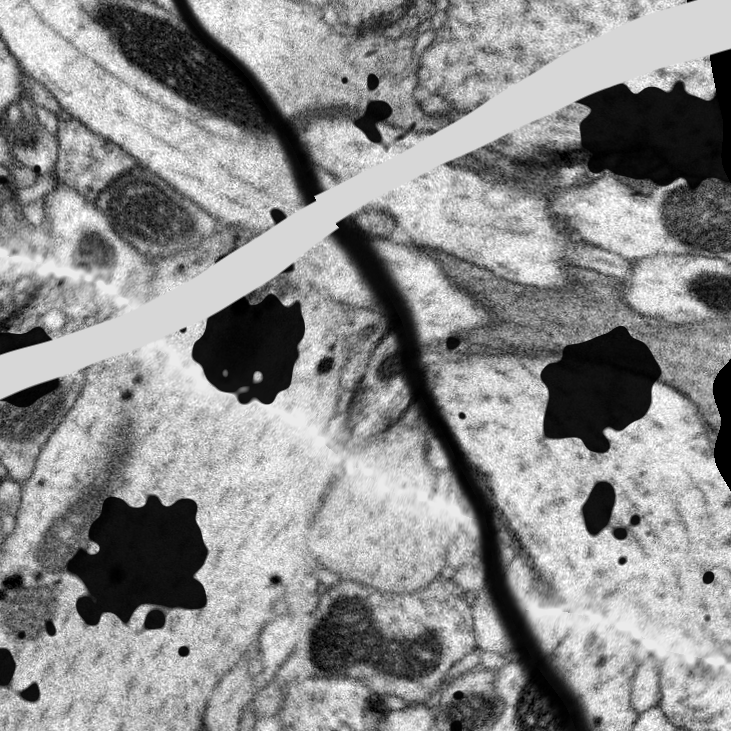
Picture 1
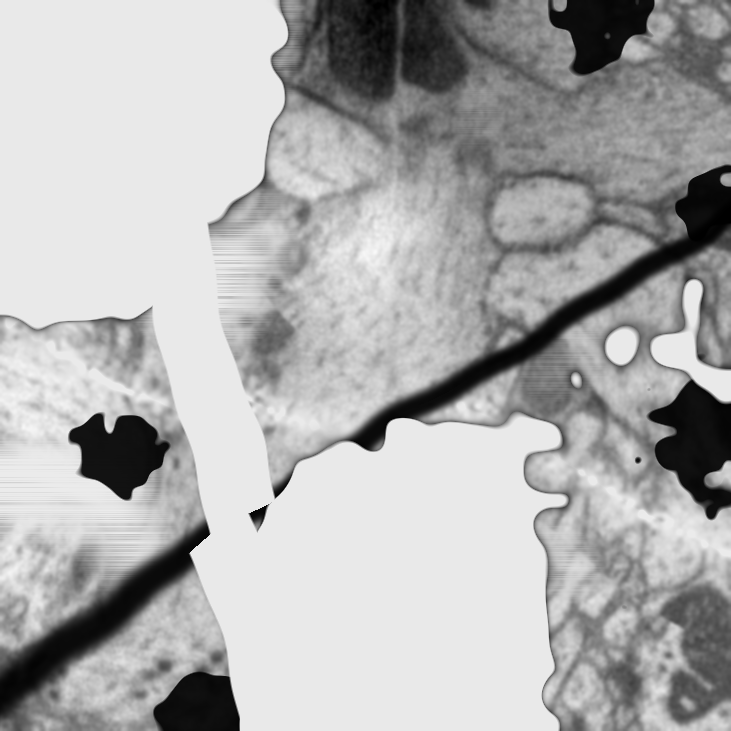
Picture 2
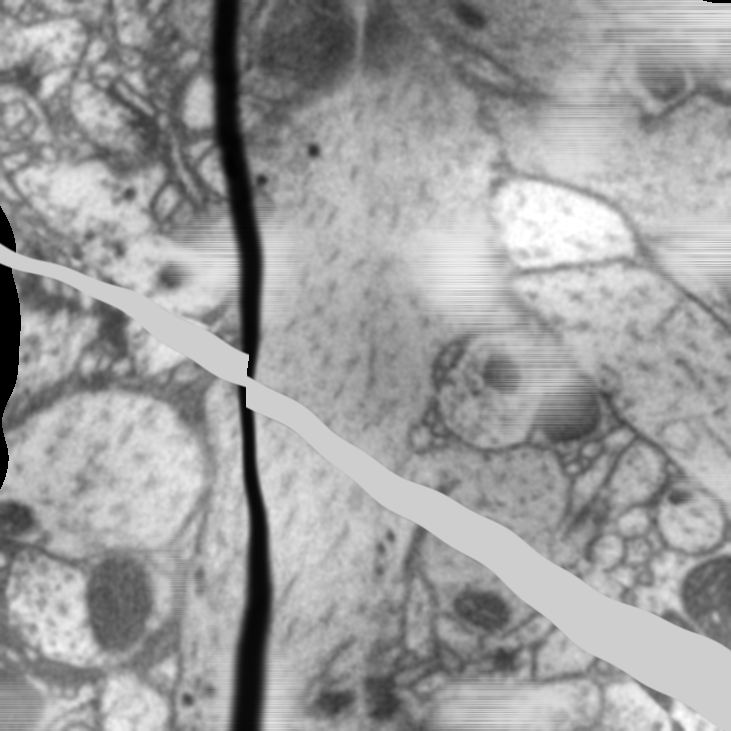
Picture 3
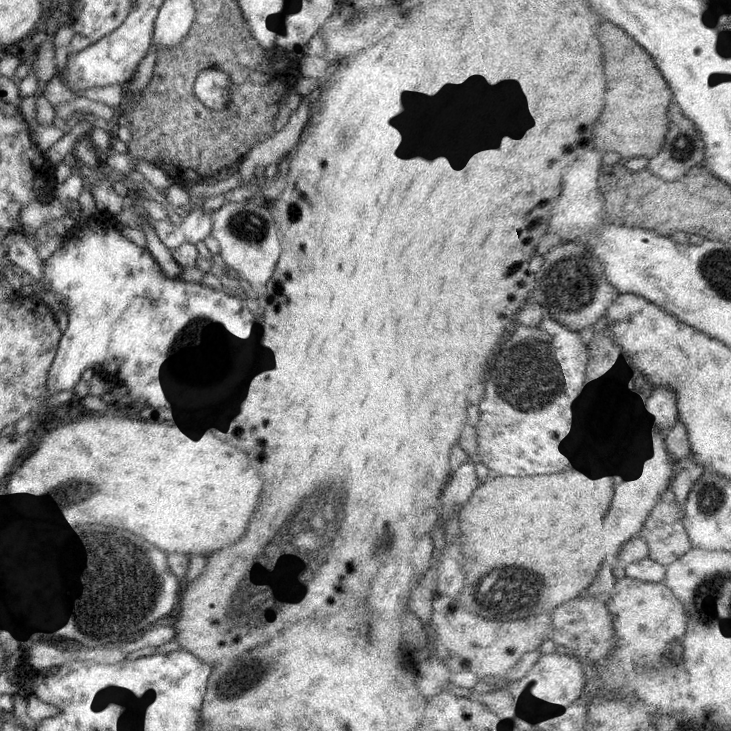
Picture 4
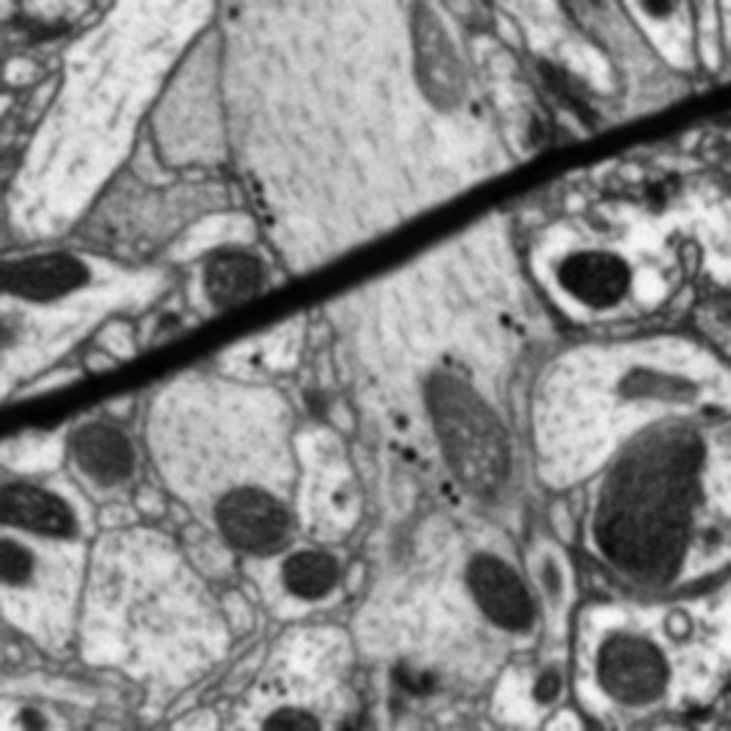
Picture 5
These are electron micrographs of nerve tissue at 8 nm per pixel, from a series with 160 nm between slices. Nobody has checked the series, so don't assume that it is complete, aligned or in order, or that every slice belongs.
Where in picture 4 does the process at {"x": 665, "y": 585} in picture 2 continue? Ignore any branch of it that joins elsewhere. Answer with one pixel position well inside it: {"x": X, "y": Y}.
{"x": 722, "y": 518}

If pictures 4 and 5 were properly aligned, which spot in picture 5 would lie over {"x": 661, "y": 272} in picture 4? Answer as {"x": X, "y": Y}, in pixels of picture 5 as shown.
{"x": 142, "y": 280}

